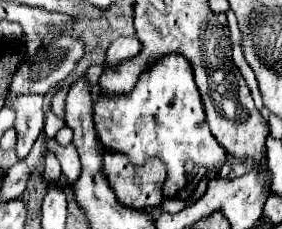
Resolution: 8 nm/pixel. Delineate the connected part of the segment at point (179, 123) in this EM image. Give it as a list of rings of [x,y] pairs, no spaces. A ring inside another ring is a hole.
[[[179,53],[157,59],[143,71],[143,75],[139,75],[131,93],[99,95],[93,103],[93,121],[97,139],[107,151],[123,153],[135,165],[143,165],[151,157],[159,157],[165,163],[167,179],[163,193],[167,199],[177,199],[179,191],[189,187],[191,173],[185,171],[187,161],[197,169],[207,169],[209,181],[213,181],[219,179],[219,171],[227,157],[227,151],[223,151],[207,127],[201,95],[193,81],[193,69]]]

